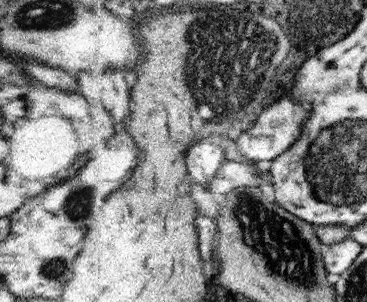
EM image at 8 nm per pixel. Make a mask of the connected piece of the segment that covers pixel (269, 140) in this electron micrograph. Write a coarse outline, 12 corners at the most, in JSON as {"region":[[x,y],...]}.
{"region":[[292,96],[238,135],[240,152],[270,165],[301,140],[312,104]]}

